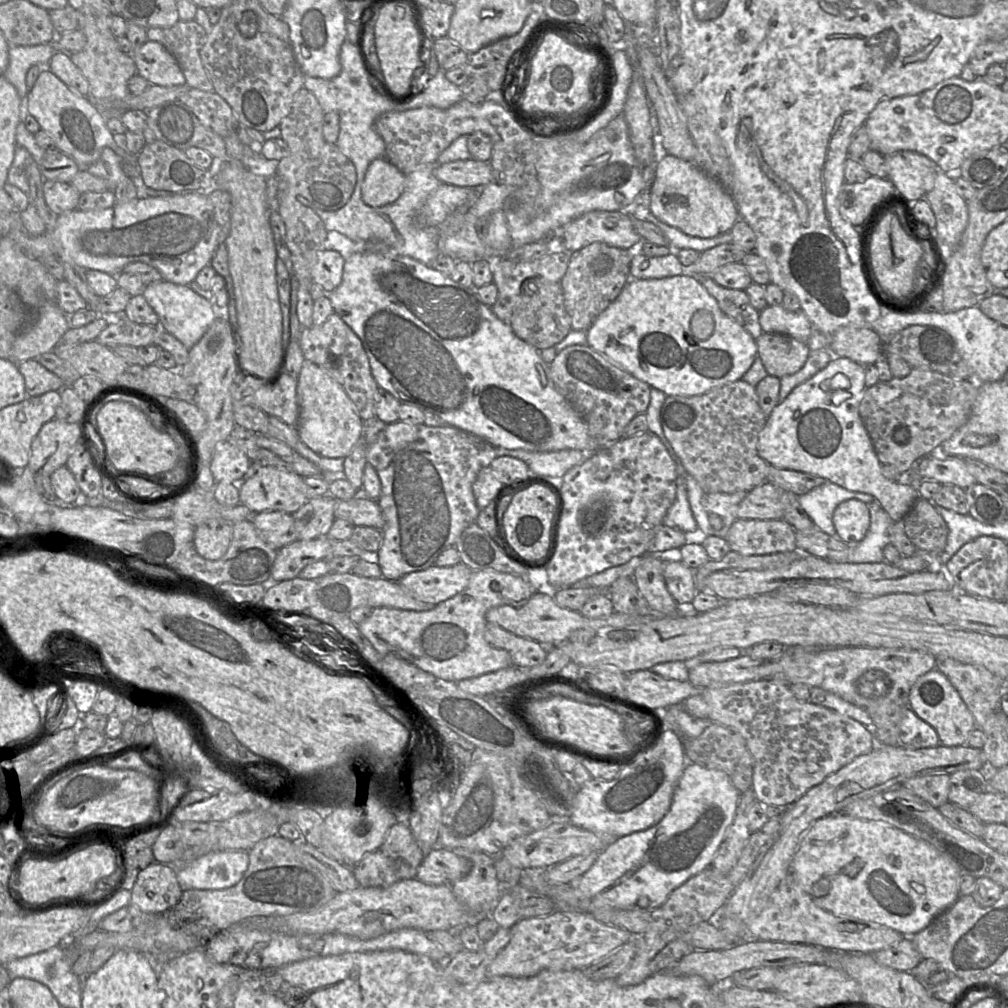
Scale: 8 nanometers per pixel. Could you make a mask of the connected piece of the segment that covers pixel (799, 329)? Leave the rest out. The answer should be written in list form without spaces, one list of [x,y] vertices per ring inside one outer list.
[[[767,305],[759,311],[759,324],[765,333],[780,333],[806,342],[812,333],[812,324],[800,309],[788,311],[782,305]]]

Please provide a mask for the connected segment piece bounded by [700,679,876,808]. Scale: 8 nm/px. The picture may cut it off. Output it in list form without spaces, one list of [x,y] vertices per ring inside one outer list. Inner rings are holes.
[[[764,679],[719,688],[706,688],[700,689],[700,693],[709,707],[708,720],[736,730],[745,740],[753,759],[751,789],[755,799],[763,806],[785,808],[791,805],[827,776],[849,764],[856,757],[871,752],[876,745],[875,736],[870,729],[834,710],[797,700],[784,679]]]

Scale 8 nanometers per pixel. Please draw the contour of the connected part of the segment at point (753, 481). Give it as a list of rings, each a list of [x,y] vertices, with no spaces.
[[[743,379],[719,386],[702,395],[667,396],[660,411],[660,424],[665,437],[686,472],[706,493],[750,492],[766,481],[769,464],[758,454],[758,438],[766,419],[767,415],[758,404],[755,387]]]

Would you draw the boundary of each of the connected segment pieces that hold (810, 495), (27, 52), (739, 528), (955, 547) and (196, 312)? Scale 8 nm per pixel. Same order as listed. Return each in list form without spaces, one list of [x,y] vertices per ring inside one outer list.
[[[825,481],[809,492],[798,496],[798,502],[814,527],[821,532],[835,537],[832,513],[836,506],[847,500],[858,500],[866,505],[875,501],[871,495],[851,492],[834,483]]]
[[[52,43],[34,46],[9,45],[9,64],[3,76],[14,85],[21,100],[28,94],[26,75],[33,65],[47,66],[55,54]]]
[[[736,519],[724,539],[731,551],[742,555],[770,555],[796,550],[795,531],[784,519]]]
[[[935,504],[933,507],[948,527],[947,544],[939,557],[939,567],[943,568],[963,545],[982,536],[982,532],[989,532],[991,525],[984,525],[968,514],[957,514]]]
[[[161,280],[146,285],[142,295],[158,315],[162,328],[188,349],[192,348],[202,338],[216,319],[211,302],[194,292],[189,285],[179,285]]]

